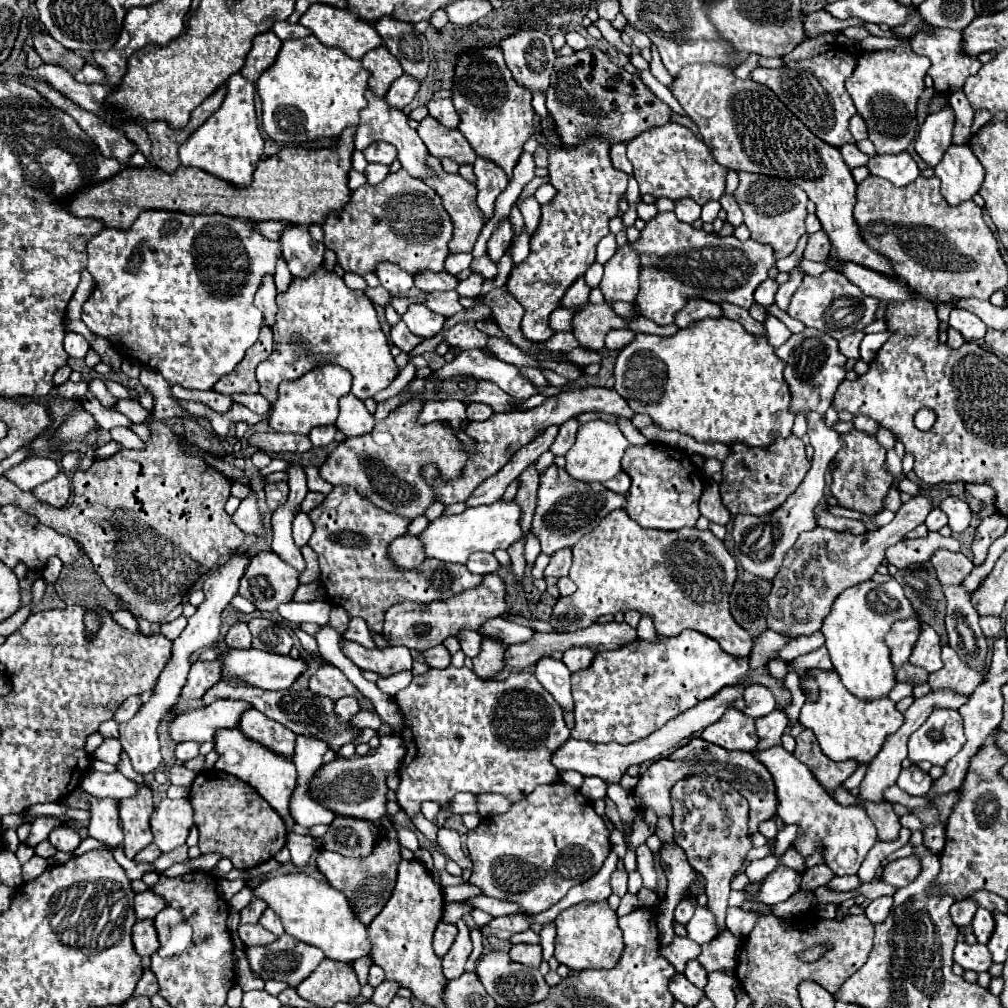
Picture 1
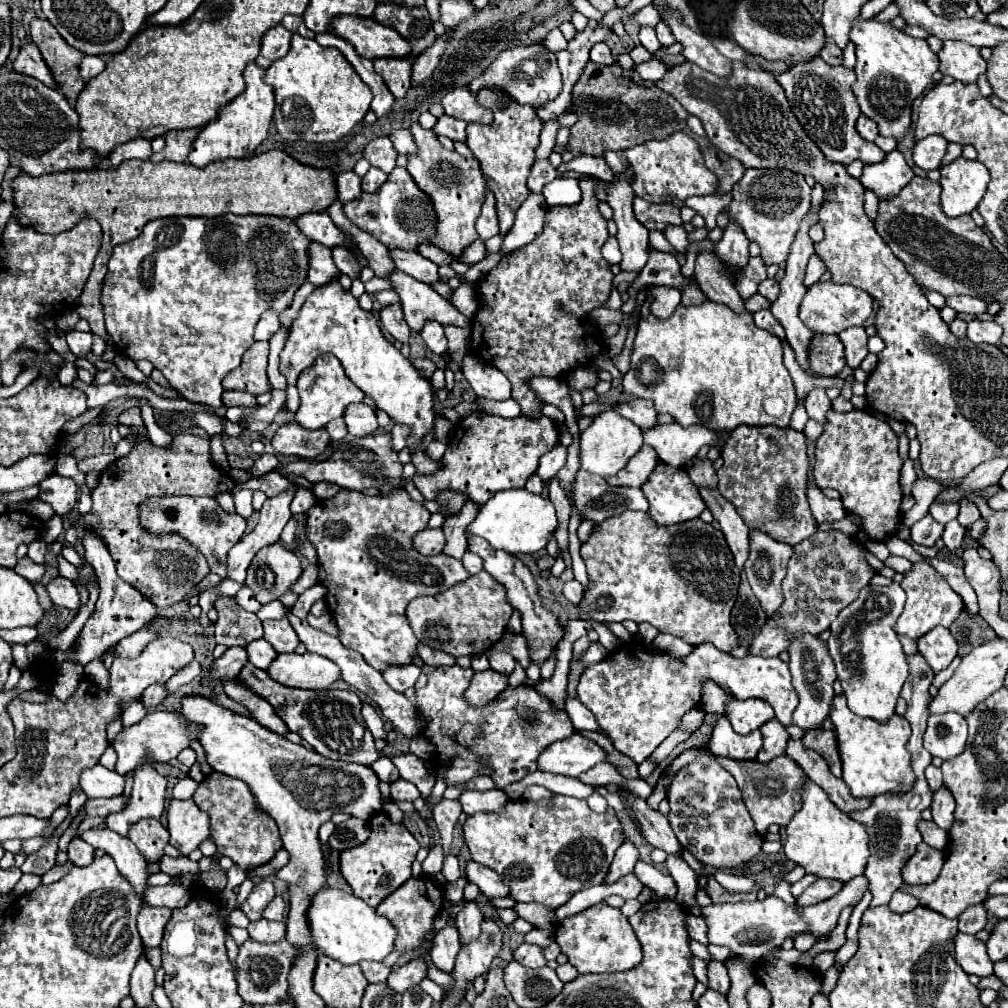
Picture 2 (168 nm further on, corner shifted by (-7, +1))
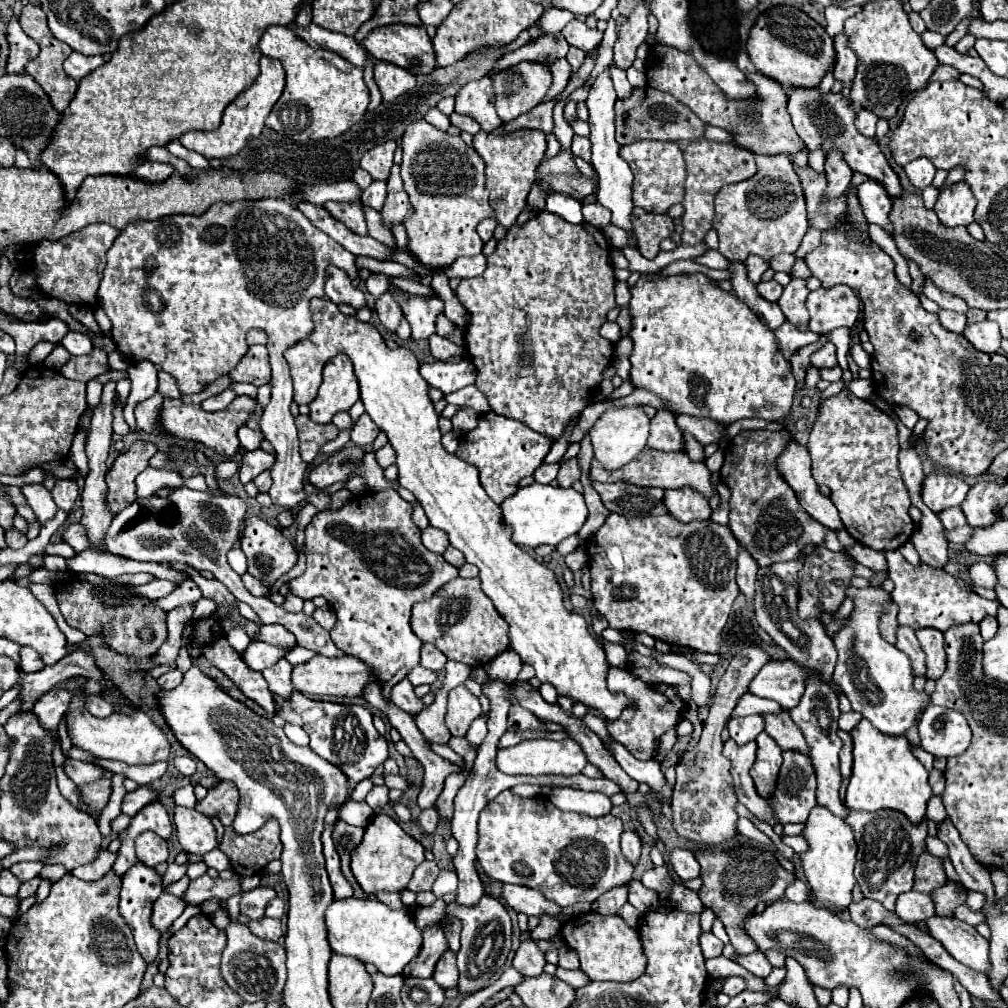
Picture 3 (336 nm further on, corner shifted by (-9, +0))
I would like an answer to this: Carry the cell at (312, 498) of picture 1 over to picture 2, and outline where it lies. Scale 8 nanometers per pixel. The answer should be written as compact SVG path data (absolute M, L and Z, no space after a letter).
M296 486L296 492L294 492L294 500L292 500L292 514L304 514L308 512L312 506L316 504L316 496L312 494L310 488L306 486Z

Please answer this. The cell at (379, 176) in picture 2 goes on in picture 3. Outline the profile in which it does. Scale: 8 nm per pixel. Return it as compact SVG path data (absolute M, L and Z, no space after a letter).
M372 181L368 189L362 191L362 205L372 207L376 211L382 211L384 207L384 199L386 199L386 183L384 181Z

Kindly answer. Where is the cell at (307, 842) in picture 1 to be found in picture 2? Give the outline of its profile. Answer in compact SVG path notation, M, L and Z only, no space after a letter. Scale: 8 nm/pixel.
M276 896L264 910L266 920L284 920L286 918L286 902L284 896Z

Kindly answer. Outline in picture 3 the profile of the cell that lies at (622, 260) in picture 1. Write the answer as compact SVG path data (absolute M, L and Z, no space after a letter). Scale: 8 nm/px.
M606 67L592 83L592 89L588 93L588 99L586 99L586 105L588 105L588 111L590 111L590 141L592 141L592 165L600 177L600 189L598 189L598 203L604 205L606 209L610 209L612 213L612 223L622 227L622 229L628 229L630 235L632 235L632 247L636 247L636 239L634 239L634 233L632 233L632 225L628 225L628 215L632 213L634 205L632 205L632 171L628 167L628 163L618 155L618 149L620 145L616 143L614 139L614 103L616 103L616 93L614 93L614 87L612 87L612 79L610 79L610 67Z

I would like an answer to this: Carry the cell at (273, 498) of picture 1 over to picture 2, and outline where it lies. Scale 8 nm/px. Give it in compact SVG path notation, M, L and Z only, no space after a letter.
M268 472L266 476L262 476L262 478L253 478L248 482L240 484L236 488L239 490L260 490L264 492L264 494L266 494L267 497L270 497L278 496L278 494L282 494L282 492L290 490L290 488L292 488L292 482L290 482L290 480L286 478L286 476L278 474L278 472Z

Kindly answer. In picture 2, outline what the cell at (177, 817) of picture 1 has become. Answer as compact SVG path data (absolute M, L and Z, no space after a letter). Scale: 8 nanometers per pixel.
M170 800L168 806L170 844L182 854L190 854L210 834L208 816L194 804L194 800Z

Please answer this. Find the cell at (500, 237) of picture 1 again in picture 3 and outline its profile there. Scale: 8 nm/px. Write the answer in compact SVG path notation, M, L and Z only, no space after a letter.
M496 129L492 133L480 131L474 135L474 149L486 163L486 189L490 193L490 205L498 213L498 223L512 227L518 215L526 209L526 199L536 183L536 167L546 153L546 135L542 131L520 129L514 133L504 133Z

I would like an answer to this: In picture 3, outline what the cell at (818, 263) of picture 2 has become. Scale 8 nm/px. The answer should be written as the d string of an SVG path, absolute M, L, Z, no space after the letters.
M792 279L790 285L784 287L782 297L778 299L778 305L786 317L788 323L792 323L794 327L804 327L808 325L808 311L806 311L806 297L808 297L808 289L806 289L806 281L804 279Z

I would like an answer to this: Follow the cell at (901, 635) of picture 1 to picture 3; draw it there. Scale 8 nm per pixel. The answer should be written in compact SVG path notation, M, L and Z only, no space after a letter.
M886 551L888 561L888 577L894 581L892 599L898 605L898 623L908 625L912 629L932 627L938 631L948 631L960 623L980 623L984 617L994 617L998 613L1000 603L988 601L972 591L962 589L952 575L942 569L928 569L924 563L920 567L912 567L900 551Z

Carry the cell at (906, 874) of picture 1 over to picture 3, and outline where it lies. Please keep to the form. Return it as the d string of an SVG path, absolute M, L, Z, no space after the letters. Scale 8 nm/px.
M928 851L920 855L920 861L916 863L916 879L914 889L920 893L932 893L934 889L946 885L946 873L944 865L938 857L930 855Z

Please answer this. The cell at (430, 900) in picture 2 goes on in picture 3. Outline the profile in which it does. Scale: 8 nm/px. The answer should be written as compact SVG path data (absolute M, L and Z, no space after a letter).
M382 891L382 893L376 893L376 897L378 897L384 905L388 905L390 909L406 909L406 911L410 911L410 907L404 907L404 905L400 903L400 893Z

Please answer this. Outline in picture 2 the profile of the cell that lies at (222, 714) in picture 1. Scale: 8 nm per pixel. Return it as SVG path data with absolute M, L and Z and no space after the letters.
M154 710L148 712L138 724L122 730L116 740L112 742L116 754L118 754L118 764L116 764L116 772L118 774L126 774L132 772L134 766L142 760L142 756L146 752L152 752L152 758L156 762L168 762L172 758L178 756L180 750L188 748L192 738L198 740L202 734L202 724L196 724L192 720L188 720L184 714L178 712L162 712L162 710Z

